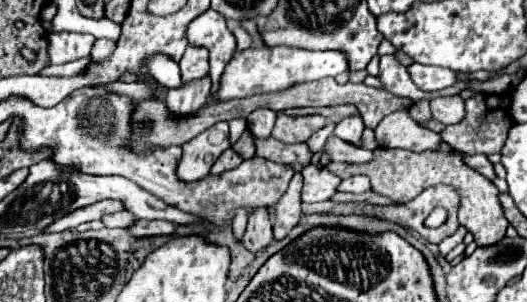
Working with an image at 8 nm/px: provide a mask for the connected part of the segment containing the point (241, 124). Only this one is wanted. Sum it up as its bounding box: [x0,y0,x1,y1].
[230,117,248,143]

